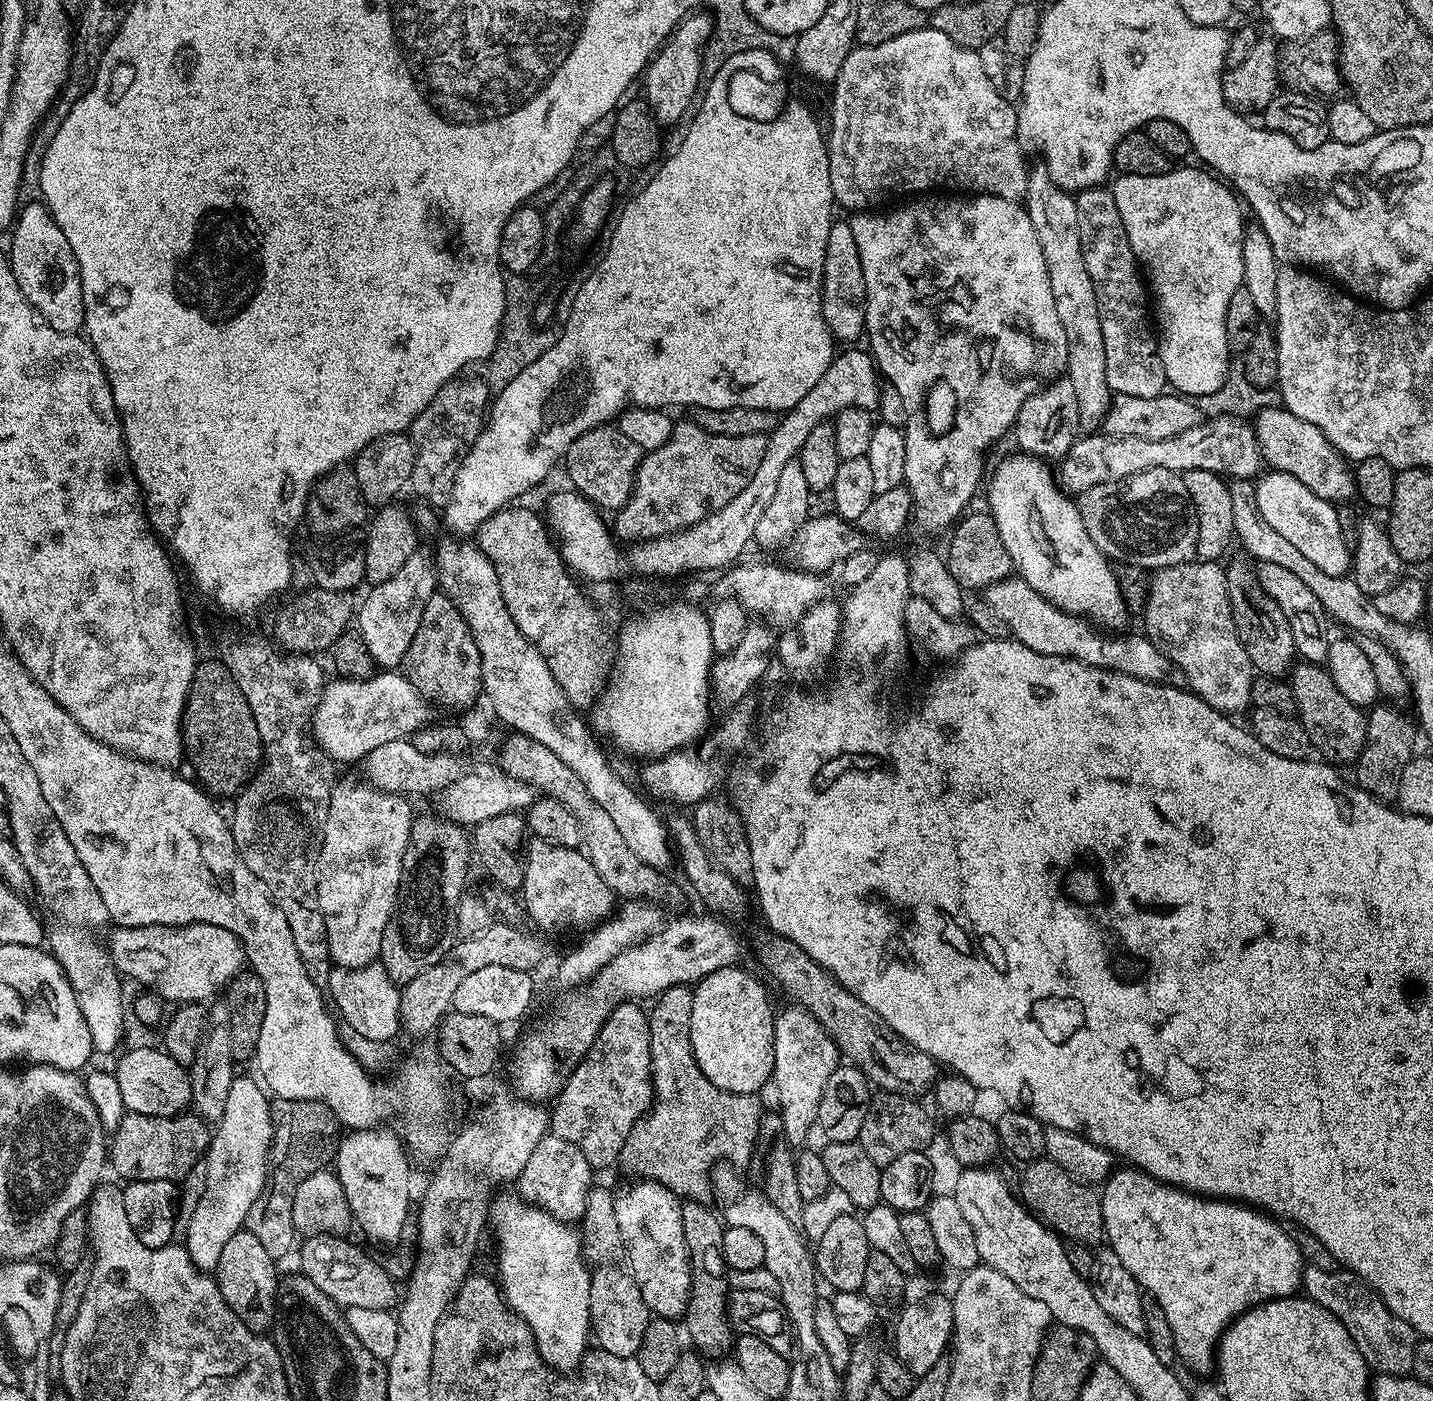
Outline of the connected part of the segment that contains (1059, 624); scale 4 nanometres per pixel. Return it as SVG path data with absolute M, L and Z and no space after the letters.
M1019 574L994 582L990 587L983 589L982 595L990 606L994 606L995 612L1006 621L1011 639L1030 646L1030 650L1038 650L1038 654L1070 656L1073 660L1080 660L1083 664L1095 668L1109 668L1111 672L1121 672L1139 680L1153 682L1167 681L1168 675L1174 672L1172 661L1165 658L1148 641L1147 636L1105 634L1093 621L1083 616L1076 616L1072 612L1064 612L1061 608L1055 608Z

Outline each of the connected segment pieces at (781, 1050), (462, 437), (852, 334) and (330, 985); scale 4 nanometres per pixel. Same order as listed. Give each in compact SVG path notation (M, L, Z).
M789 1003L789 1008L784 1008L775 1013L776 1025L774 1026L774 1085L776 1084L776 1096L780 1099L778 1111L784 1123L784 1137L793 1146L799 1146L808 1136L808 1131L816 1124L818 1114L818 1102L822 1098L822 1086L826 1086L826 1078L834 1074L834 1070L841 1067L842 1053L836 1043L826 1034L824 1027L816 1021L805 1008L799 1004Z
M461 374L446 382L446 386L442 386L442 390L434 394L430 406L426 406L422 414L418 414L410 429L416 447L410 488L418 495L425 496L436 510L443 509L448 503L450 490L454 490L454 478L458 478L460 463L464 461L464 455L472 449L472 443L479 438L490 408L487 380L480 374L468 375Z
M837 219L830 226L830 238L826 241L826 266L824 267L824 289L820 292L822 294L822 306L824 307L824 317L826 318L826 326L832 331L833 337L837 341L852 340L848 342L856 342L856 339L865 335L866 329L864 323L866 322L866 278L862 274L862 258L858 254L858 242L854 240L854 230L851 223L847 219Z
M373 962L361 968L333 967L326 985L331 1003L336 1003L335 1011L343 1023L354 1026L362 1038L370 1038L375 1044L384 1044L401 1031L400 994L402 988L390 978L390 974L379 962Z

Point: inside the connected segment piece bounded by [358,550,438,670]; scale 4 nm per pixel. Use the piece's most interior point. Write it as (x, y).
(389, 617)

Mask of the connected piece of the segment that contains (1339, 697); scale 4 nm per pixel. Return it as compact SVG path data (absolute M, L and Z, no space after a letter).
M1300 662L1291 669L1290 683L1294 690L1295 715L1306 730L1313 749L1321 752L1323 759L1333 766L1351 765L1360 756L1366 742L1370 720L1363 716L1361 705L1352 704L1346 694L1334 686L1334 678L1327 667Z

